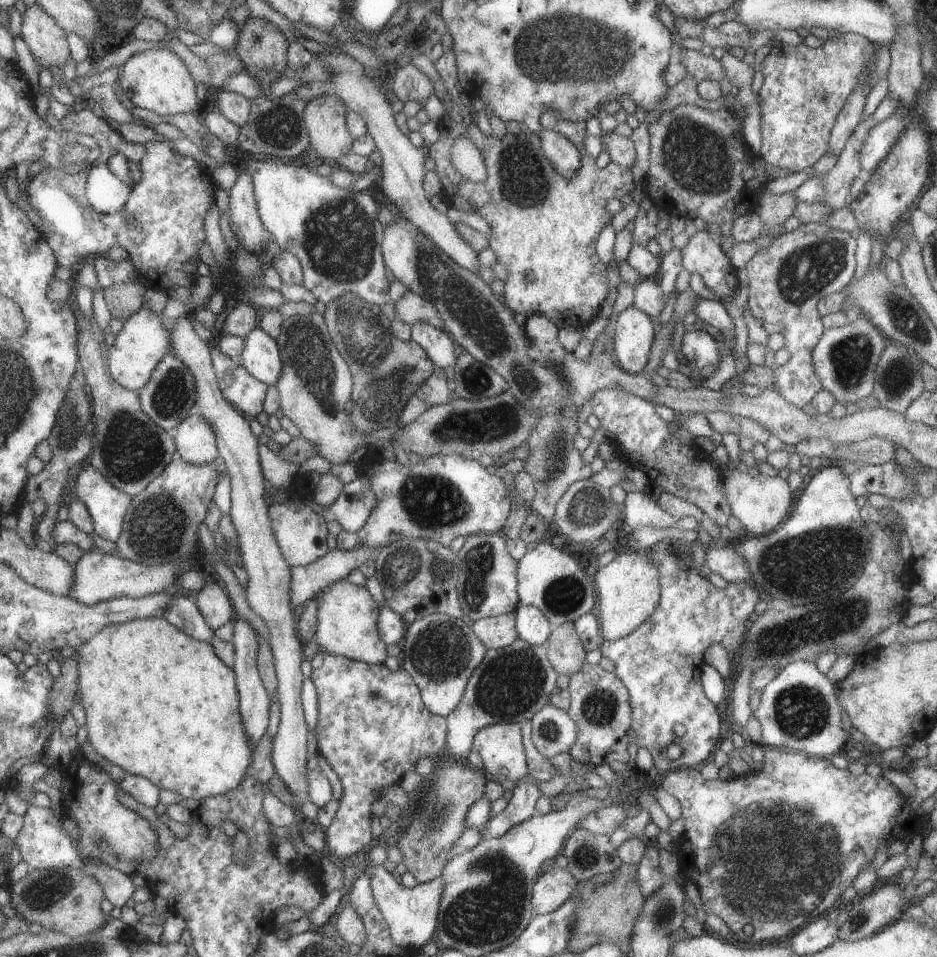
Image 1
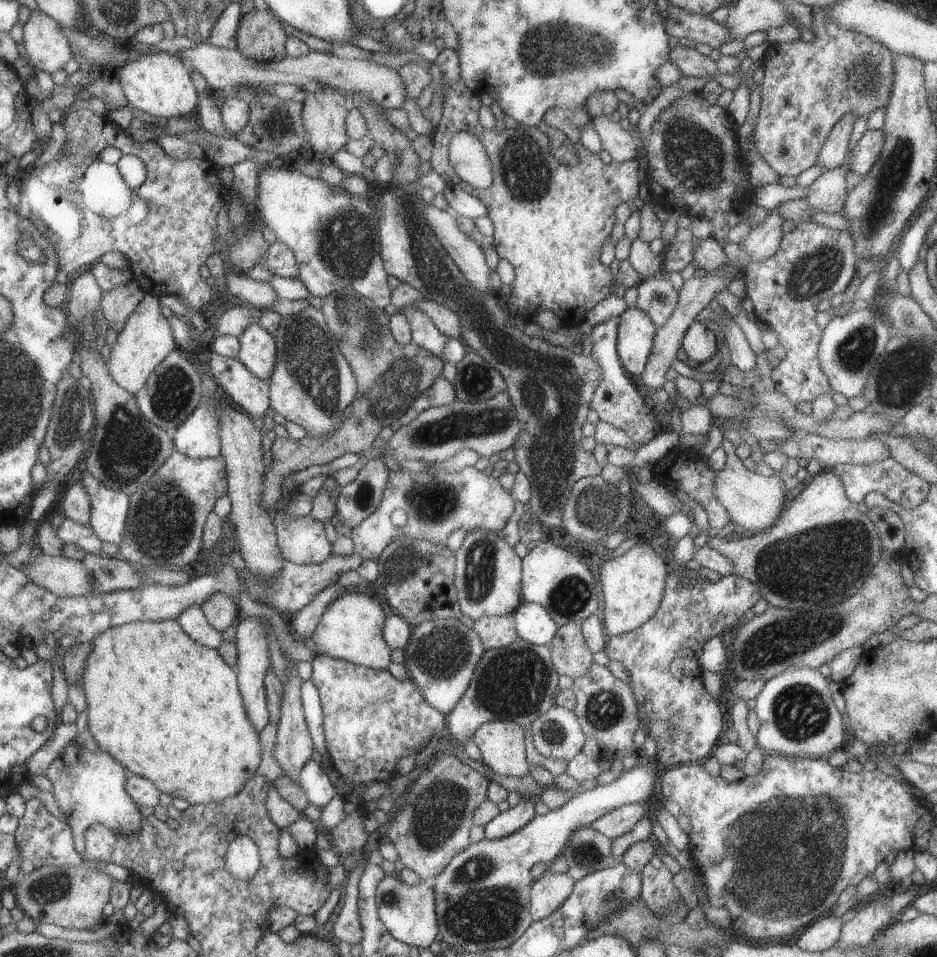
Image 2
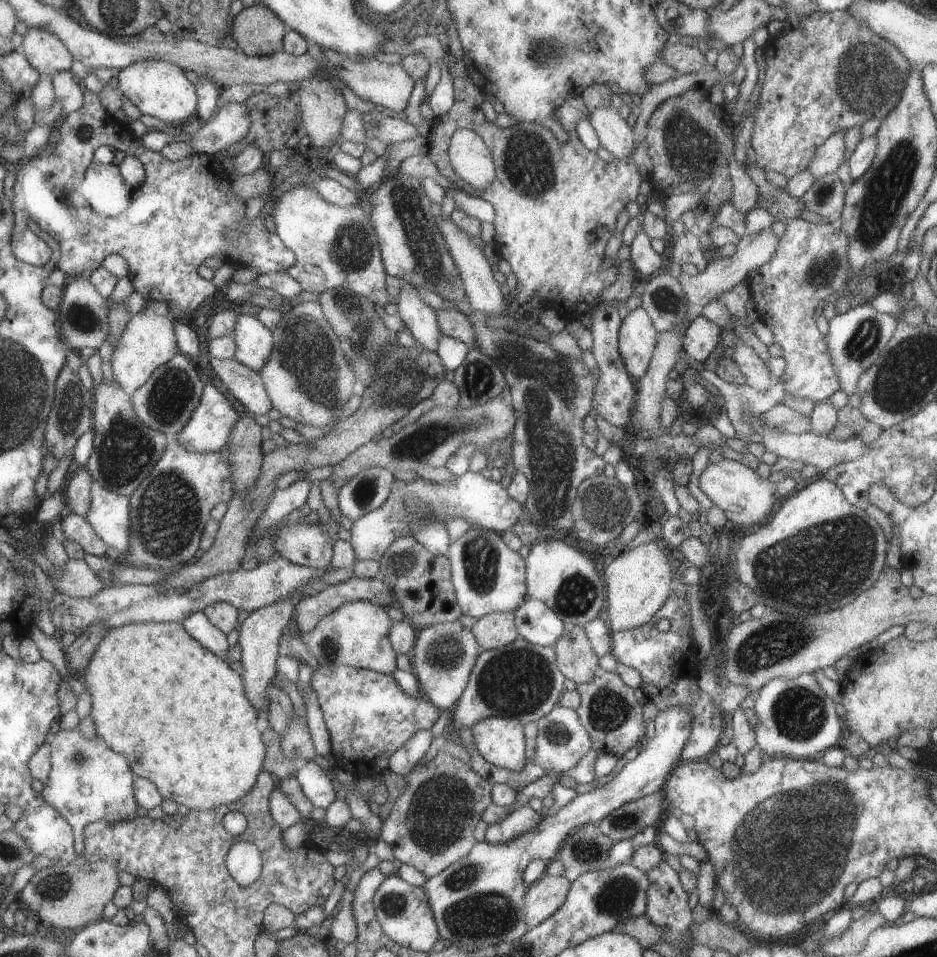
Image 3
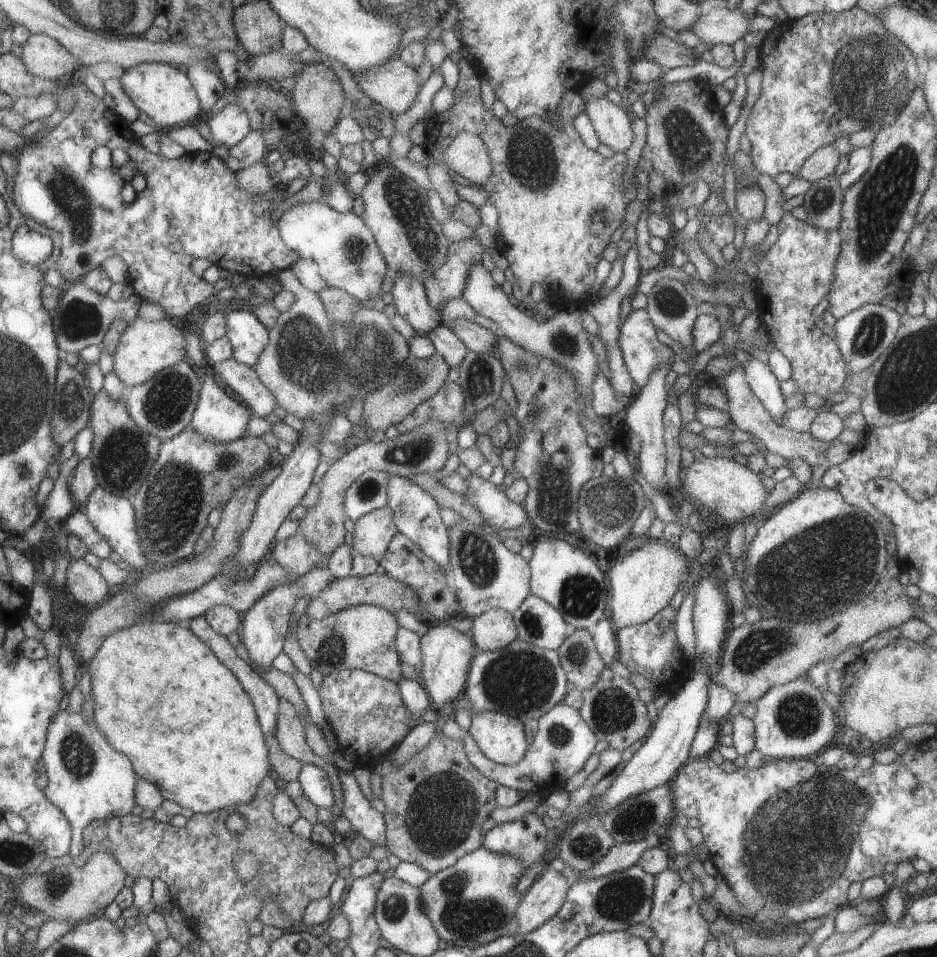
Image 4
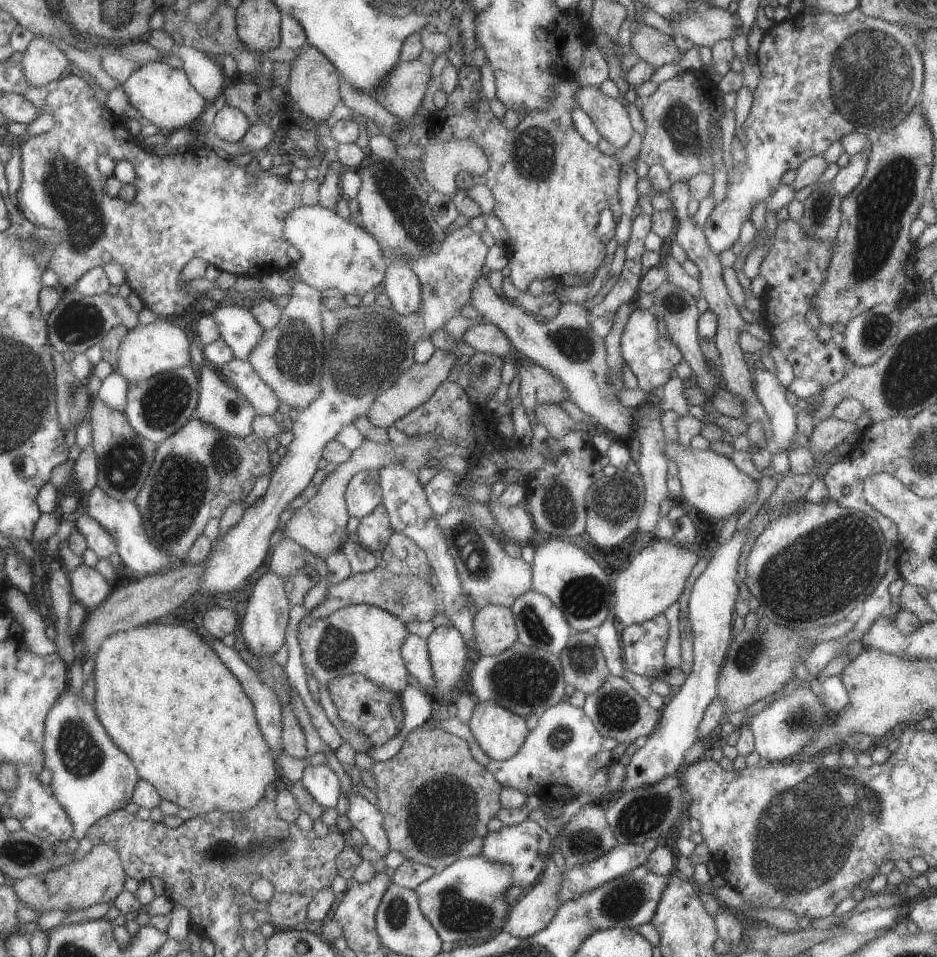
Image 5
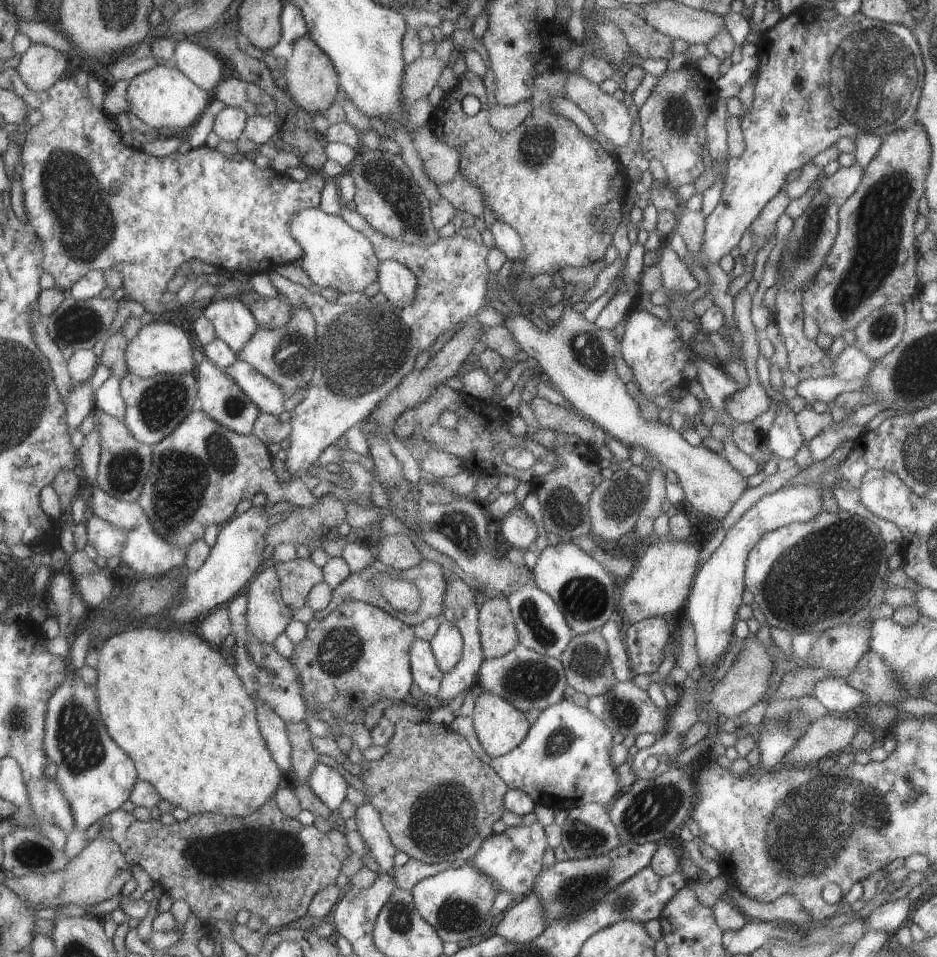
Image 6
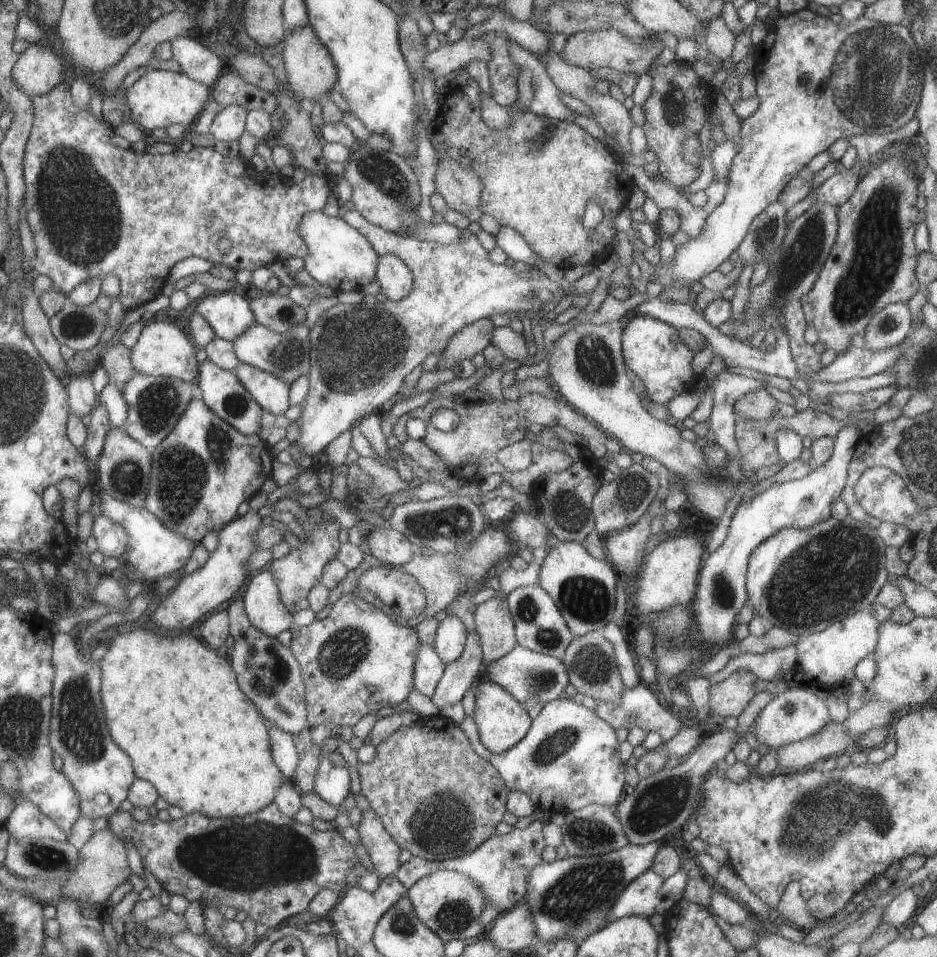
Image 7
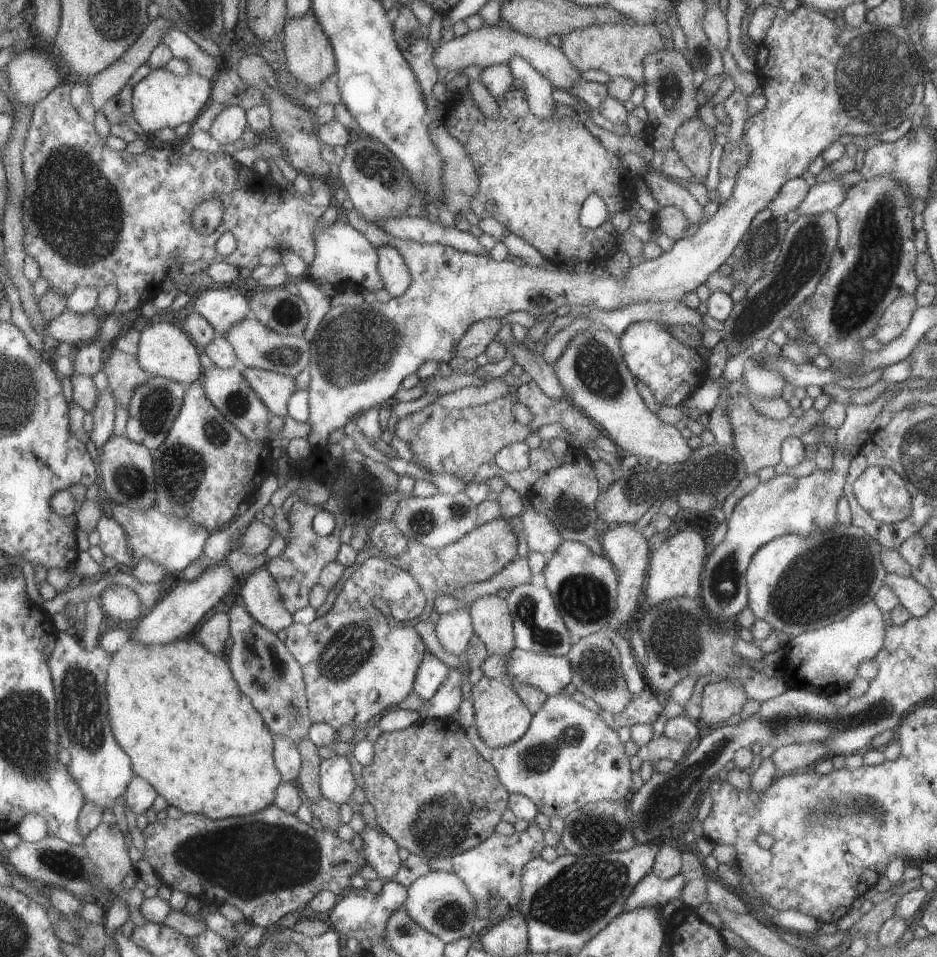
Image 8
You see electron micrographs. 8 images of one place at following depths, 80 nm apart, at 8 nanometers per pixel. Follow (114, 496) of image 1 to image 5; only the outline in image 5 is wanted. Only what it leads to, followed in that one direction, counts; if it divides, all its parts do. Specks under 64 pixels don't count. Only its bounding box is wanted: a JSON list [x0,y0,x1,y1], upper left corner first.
[85,486,175,575]

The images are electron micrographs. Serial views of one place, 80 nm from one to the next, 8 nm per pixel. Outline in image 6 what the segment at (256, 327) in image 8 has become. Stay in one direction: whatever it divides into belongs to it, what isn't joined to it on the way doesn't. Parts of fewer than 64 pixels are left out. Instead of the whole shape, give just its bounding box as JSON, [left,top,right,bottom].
[236,306,315,398]

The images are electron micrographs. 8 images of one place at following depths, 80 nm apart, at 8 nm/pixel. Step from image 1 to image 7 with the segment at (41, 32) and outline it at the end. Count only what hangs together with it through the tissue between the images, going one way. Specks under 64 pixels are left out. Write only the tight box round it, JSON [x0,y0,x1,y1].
[13,43,63,96]

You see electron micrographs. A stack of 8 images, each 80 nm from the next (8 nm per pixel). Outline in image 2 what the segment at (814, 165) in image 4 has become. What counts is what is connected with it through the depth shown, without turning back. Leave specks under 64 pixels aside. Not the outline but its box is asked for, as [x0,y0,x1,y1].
[815,112,855,172]

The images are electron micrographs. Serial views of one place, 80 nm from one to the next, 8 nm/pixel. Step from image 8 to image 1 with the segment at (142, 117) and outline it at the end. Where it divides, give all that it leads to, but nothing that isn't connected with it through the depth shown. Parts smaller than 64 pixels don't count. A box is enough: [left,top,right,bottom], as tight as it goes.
[116,47,200,117]

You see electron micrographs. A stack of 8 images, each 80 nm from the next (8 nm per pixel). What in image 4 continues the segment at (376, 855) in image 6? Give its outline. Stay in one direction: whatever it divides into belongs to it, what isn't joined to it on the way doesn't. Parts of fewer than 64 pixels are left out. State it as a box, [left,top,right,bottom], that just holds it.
[337,769,385,847]

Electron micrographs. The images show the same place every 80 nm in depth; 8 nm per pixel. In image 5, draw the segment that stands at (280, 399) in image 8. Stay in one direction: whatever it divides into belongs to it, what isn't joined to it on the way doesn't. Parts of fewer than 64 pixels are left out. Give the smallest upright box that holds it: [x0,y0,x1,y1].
[217,358,280,417]

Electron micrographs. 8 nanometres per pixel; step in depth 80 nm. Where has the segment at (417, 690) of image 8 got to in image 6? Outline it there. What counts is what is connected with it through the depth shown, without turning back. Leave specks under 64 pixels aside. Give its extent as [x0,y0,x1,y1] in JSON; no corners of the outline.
[409,638,442,695]

